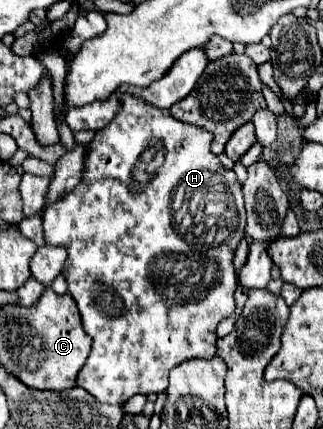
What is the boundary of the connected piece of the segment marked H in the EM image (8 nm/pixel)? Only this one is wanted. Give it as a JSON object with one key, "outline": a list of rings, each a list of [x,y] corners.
{"outline":[[[124,95],[124,111],[120,111],[120,115],[116,115],[116,119],[108,123],[108,127],[96,131],[94,141],[88,145],[88,163],[84,165],[84,179],[80,187],[76,187],[62,199],[54,201],[42,215],[46,245],[64,245],[68,249],[68,261],[64,265],[62,275],[66,277],[68,291],[78,305],[82,327],[86,335],[92,339],[92,351],[84,367],[78,371],[76,385],[84,387],[100,403],[122,407],[130,397],[138,393],[142,395],[164,393],[168,389],[168,373],[172,367],[194,357],[210,359],[216,353],[216,325],[222,319],[230,317],[236,309],[234,291],[238,279],[232,261],[238,243],[244,239],[244,227],[246,227],[242,185],[238,183],[234,171],[222,167],[220,159],[210,151],[210,143],[212,143],[210,131],[204,131],[188,123],[180,123],[170,115],[164,115],[160,109],[148,107],[148,103],[144,103],[142,99]]]}

